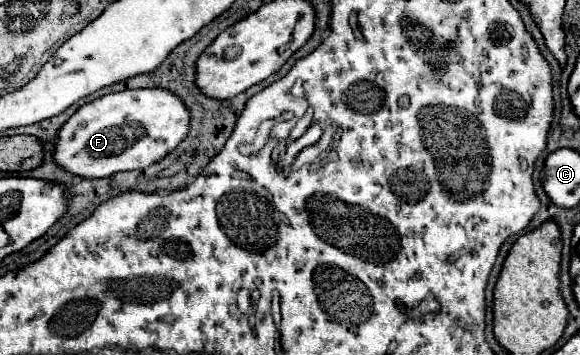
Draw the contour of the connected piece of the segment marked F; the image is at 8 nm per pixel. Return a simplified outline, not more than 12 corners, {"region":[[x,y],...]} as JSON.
{"region":[[169,89],[85,103],[55,161],[81,177],[147,169],[187,135]]}

